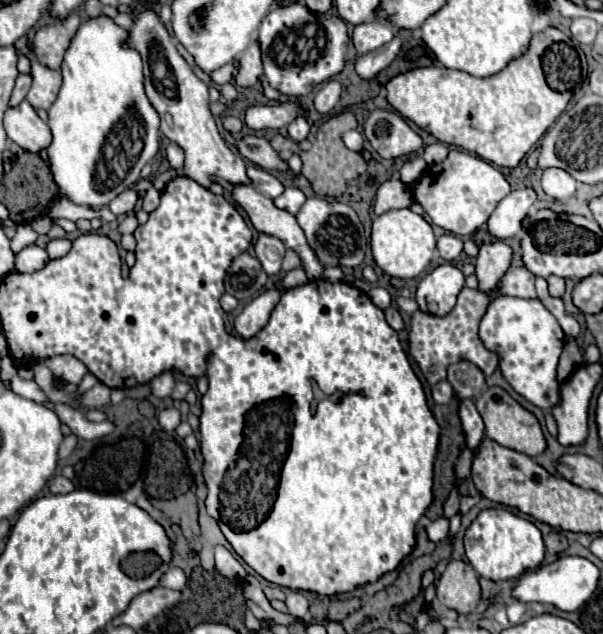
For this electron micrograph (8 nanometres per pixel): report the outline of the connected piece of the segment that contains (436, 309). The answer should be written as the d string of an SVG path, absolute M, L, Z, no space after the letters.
M444 263L436 267L418 285L416 301L420 305L420 311L438 317L450 313L452 307L456 305L456 297L462 287L464 275L456 265Z

